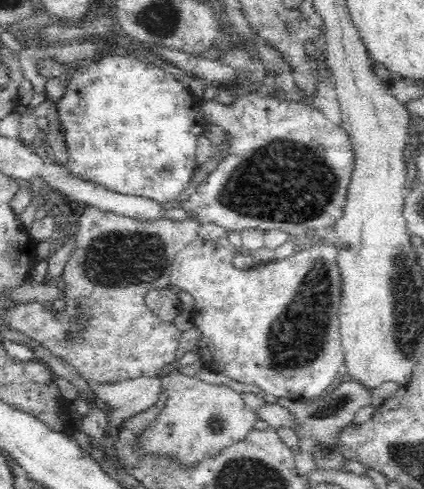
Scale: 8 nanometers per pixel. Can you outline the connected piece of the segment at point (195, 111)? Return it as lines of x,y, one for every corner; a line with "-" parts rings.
102,55
98,61
92,61
83,69
78,70
71,76
70,82
65,88
63,97
56,105
59,114
62,132
64,132
64,140
68,149
68,168
72,175
84,178
89,182
94,182
99,186
104,186
109,190
120,194
129,194
150,198
158,203
171,203
176,201
176,198
186,191
190,181
197,168
196,150
200,135
207,132
207,127
210,125
202,113
202,100
187,90
186,86
178,81
172,74
168,73
162,66
159,66
155,61
148,63
142,62
135,57
120,56
120,55

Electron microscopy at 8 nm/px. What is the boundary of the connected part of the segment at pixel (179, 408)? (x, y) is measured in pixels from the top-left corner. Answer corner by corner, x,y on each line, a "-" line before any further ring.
169,373
161,379
168,400
154,427
140,433
138,445
144,453
172,457
184,467
189,467
202,458
211,459
220,454
223,448
242,440
250,430
254,430
256,412
246,407
242,393
227,385
207,383
182,373

